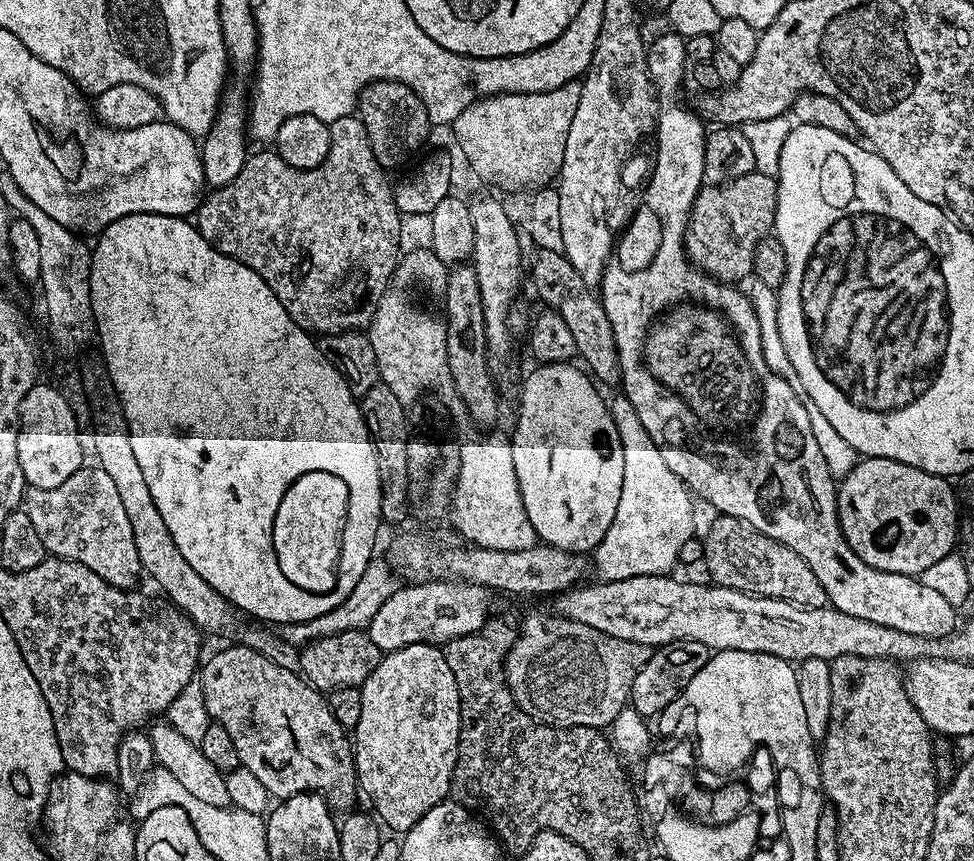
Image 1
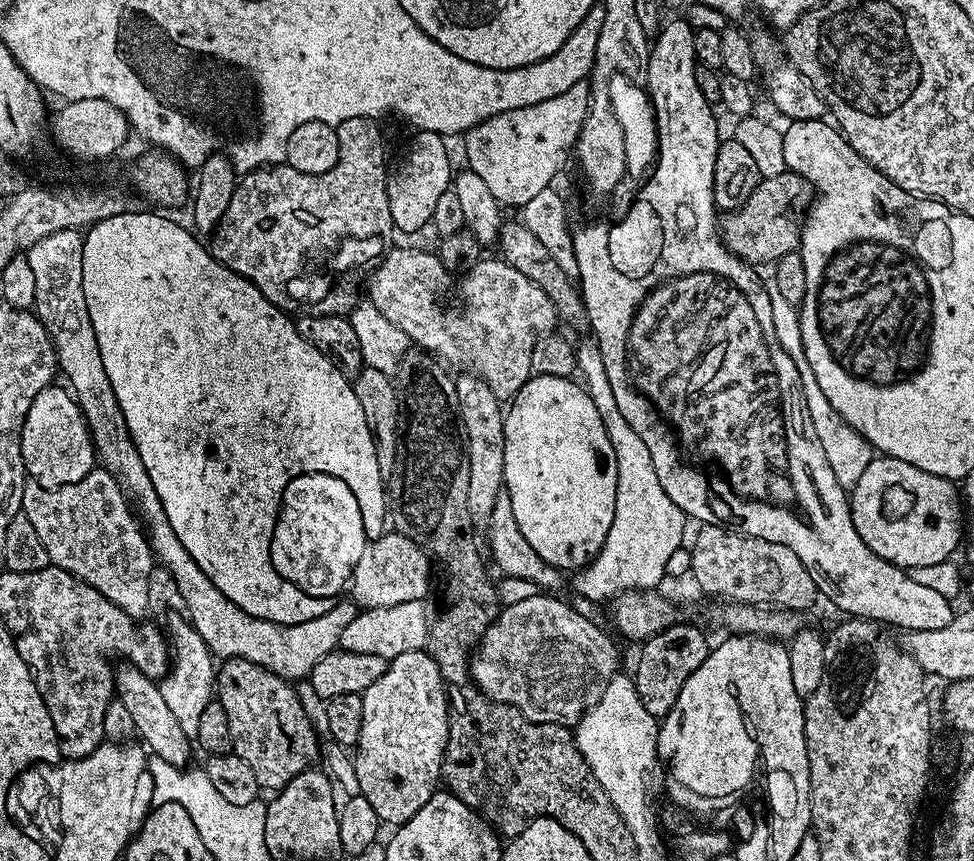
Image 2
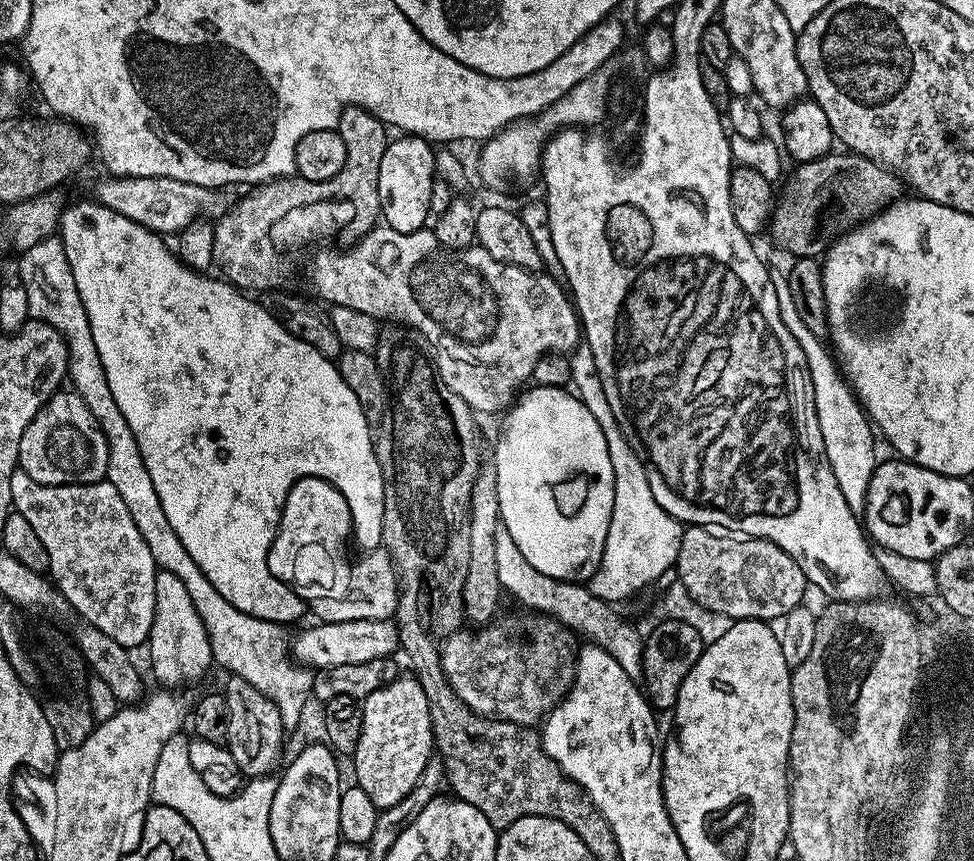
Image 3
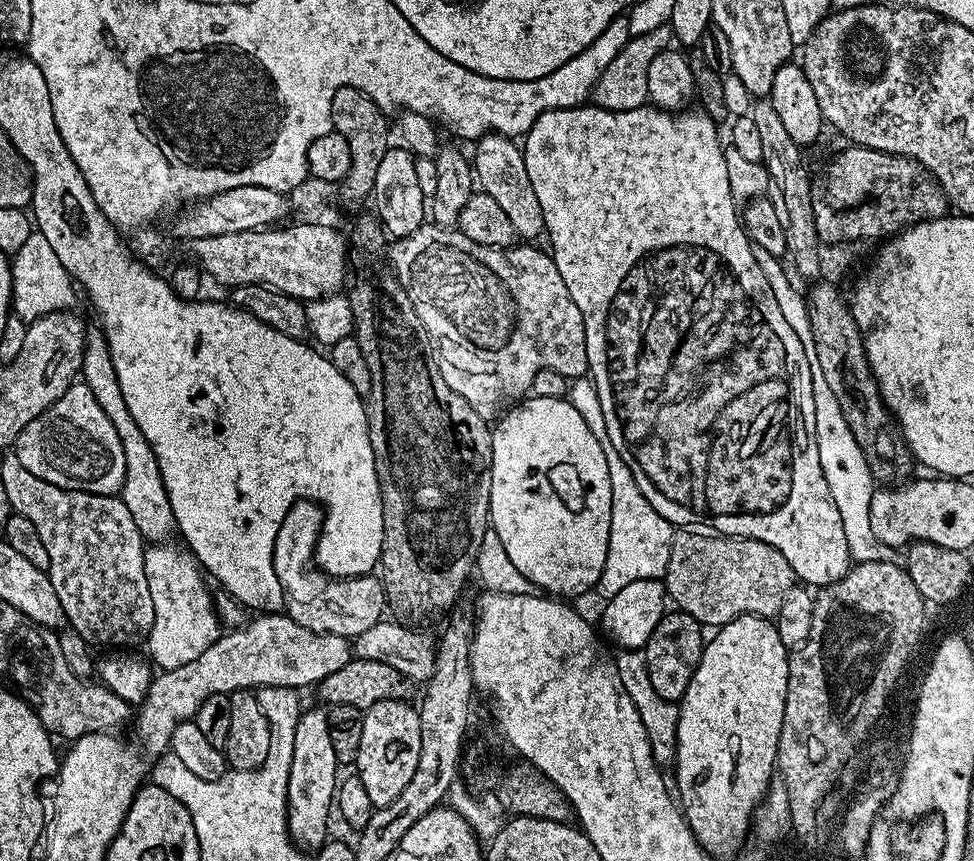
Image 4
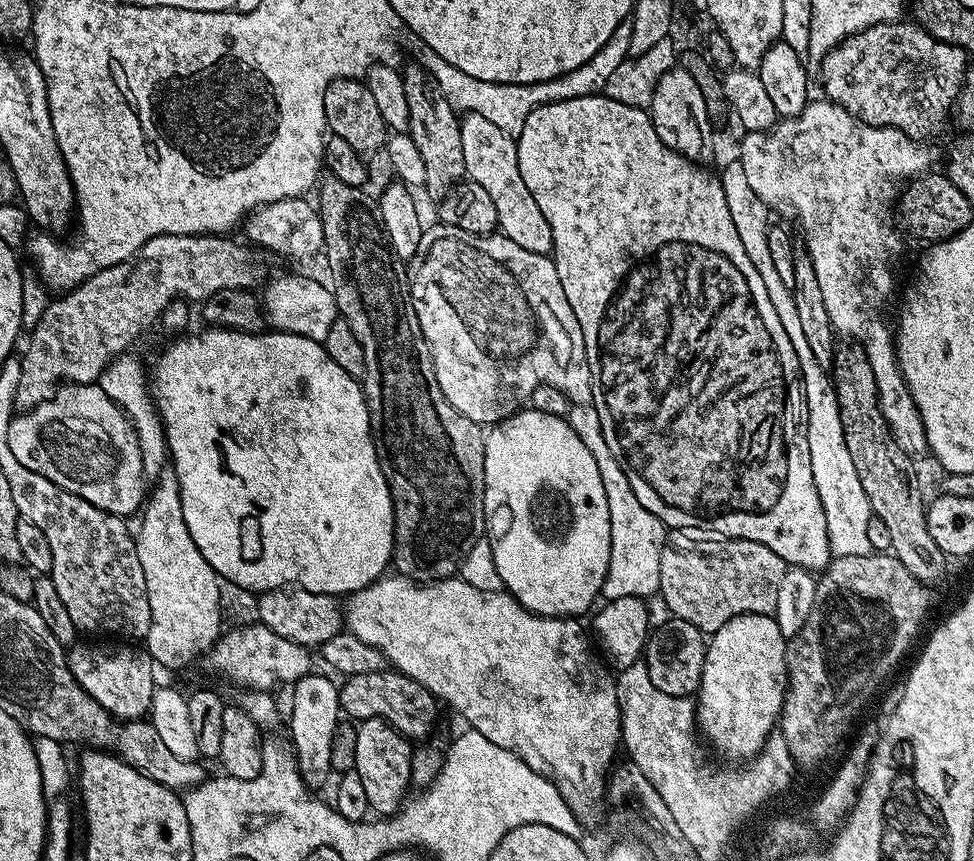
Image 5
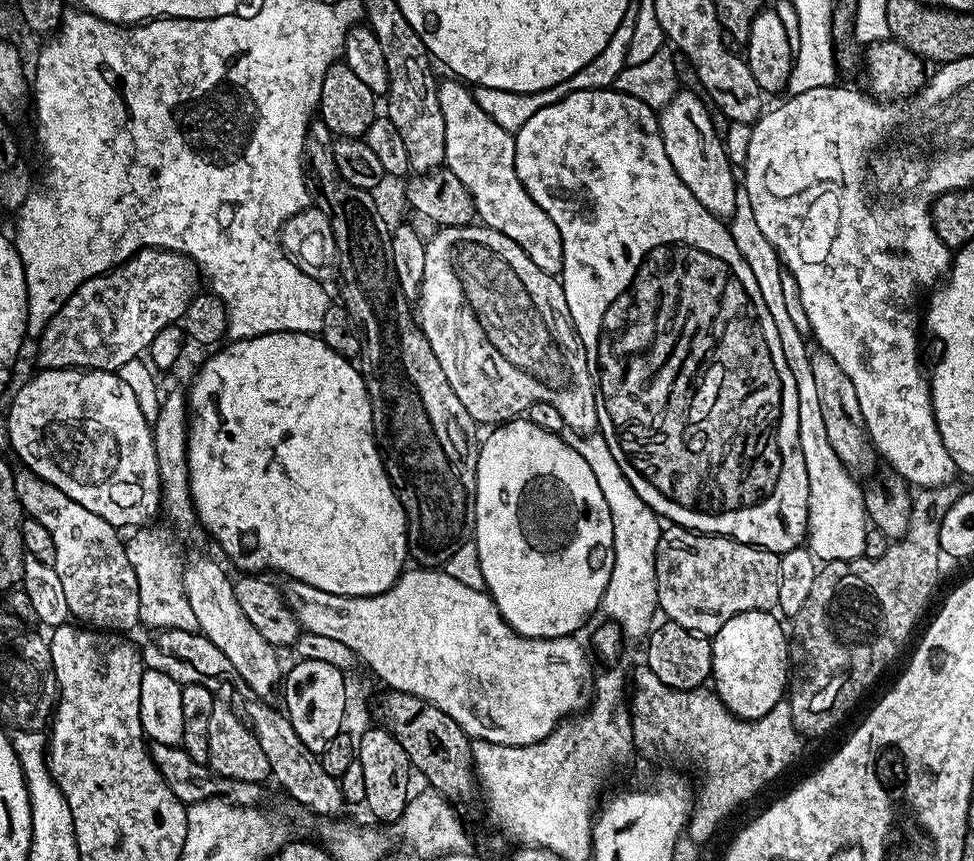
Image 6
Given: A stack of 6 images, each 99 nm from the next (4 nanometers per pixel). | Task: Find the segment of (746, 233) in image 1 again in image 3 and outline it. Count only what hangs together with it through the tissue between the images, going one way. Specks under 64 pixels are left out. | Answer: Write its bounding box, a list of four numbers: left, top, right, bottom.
[770,151,902,257]

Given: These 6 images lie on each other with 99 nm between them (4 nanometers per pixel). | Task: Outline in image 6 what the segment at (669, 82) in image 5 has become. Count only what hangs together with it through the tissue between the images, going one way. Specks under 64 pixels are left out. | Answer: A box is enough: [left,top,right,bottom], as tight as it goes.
[658,88,738,220]

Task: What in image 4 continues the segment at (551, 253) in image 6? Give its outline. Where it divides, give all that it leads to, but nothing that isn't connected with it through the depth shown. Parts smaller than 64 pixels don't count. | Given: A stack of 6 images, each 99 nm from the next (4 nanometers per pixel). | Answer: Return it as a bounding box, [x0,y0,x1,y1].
[474,134,545,242]

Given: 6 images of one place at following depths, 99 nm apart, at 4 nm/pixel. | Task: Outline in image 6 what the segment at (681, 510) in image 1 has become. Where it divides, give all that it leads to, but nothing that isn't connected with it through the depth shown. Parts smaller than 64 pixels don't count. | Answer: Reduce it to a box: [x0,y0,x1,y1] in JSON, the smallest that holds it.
[570,434,662,641]

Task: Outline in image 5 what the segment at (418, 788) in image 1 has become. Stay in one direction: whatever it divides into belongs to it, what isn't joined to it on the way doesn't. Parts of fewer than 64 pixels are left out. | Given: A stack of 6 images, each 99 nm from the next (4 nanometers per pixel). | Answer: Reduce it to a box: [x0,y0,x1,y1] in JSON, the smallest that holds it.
[355,720,413,817]

